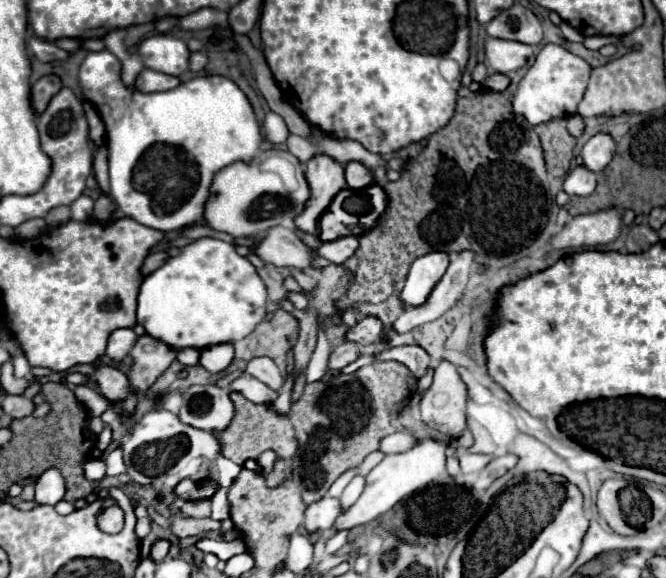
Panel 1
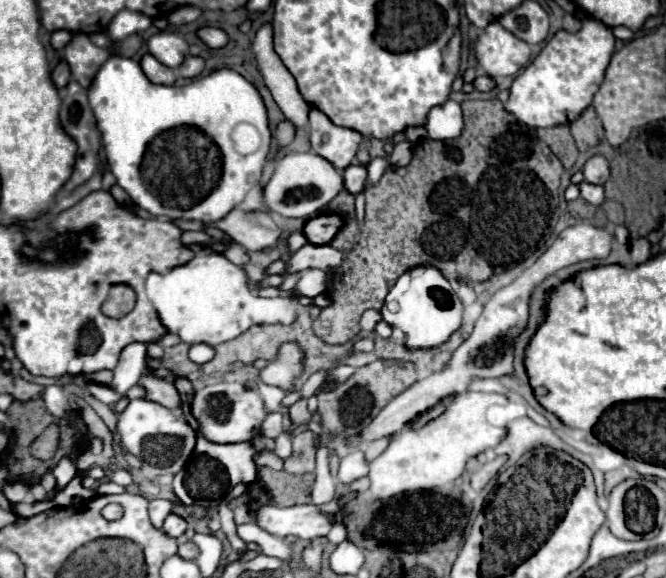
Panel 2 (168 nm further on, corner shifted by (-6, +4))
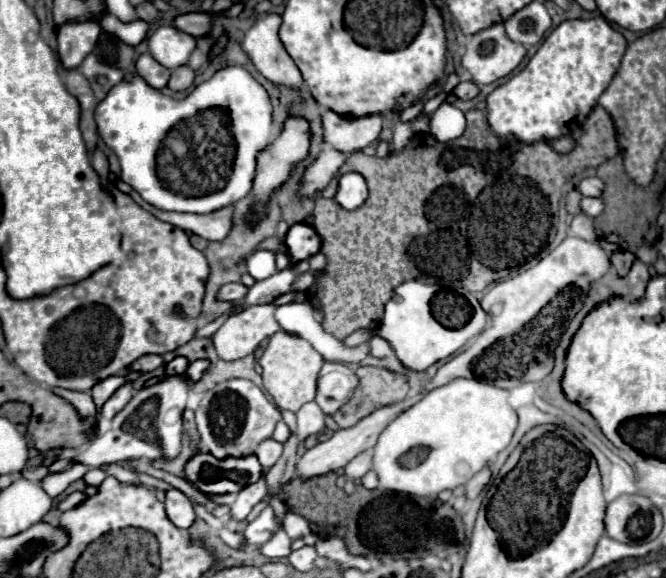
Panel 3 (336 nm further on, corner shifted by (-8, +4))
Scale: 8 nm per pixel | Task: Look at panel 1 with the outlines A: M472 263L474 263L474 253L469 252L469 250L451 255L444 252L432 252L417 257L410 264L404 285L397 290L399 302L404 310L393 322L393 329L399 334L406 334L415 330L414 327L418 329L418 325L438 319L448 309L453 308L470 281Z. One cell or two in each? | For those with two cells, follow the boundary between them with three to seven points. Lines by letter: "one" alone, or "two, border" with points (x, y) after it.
A: two, border (450, 255), (446, 270), (432, 289), (426, 302), (418, 307), (406, 307), (404, 309)

